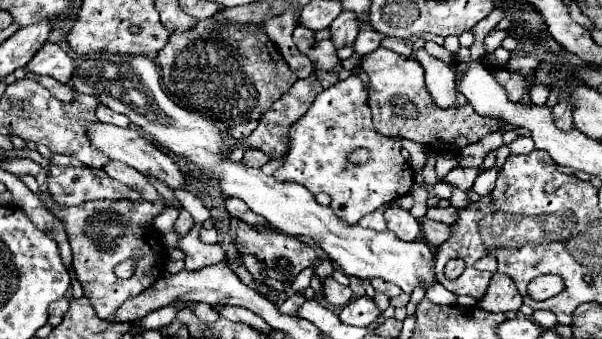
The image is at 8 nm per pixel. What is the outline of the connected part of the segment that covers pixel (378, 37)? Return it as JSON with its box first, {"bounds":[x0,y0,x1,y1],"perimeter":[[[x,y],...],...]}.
{"bounds":[354,21,385,55],"perimeter":[[[359,21],[359,34],[354,43],[354,49],[364,55],[364,53],[370,53],[374,51],[380,45],[381,40],[385,37],[384,35],[374,32],[372,27],[364,21]]]}

